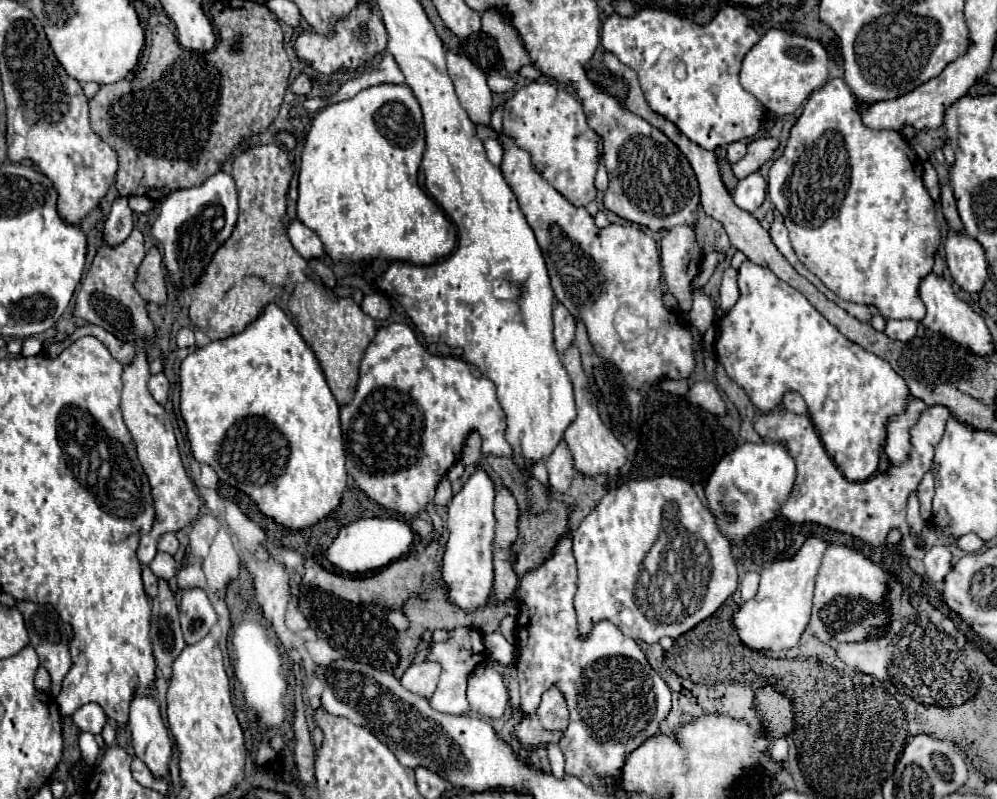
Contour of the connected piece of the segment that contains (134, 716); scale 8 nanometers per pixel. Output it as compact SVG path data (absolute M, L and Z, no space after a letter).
M134 695L130 703L132 747L136 757L140 757L154 775L168 775L168 761L172 753L172 741L168 729L162 723L158 703L152 695Z

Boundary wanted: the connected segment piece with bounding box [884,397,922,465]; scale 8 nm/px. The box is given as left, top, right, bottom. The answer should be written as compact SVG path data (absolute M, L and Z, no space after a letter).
M908 397L906 409L888 419L888 435L886 435L886 455L890 459L890 463L904 463L908 459L908 451L910 451L910 427L916 423L920 411L920 405L914 405L916 397Z

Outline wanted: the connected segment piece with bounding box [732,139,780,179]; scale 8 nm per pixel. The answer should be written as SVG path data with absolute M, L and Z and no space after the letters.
M756 139L756 141L750 141L744 159L740 159L740 163L732 165L732 171L734 171L736 179L744 179L750 173L758 171L768 159L774 157L774 151L778 149L778 145L780 145L778 139Z

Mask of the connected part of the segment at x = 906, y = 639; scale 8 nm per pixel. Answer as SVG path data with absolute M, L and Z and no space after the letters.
M892 577L890 587L892 589L886 595L886 605L890 605L890 611L892 611L890 633L882 639L868 639L862 643L840 643L840 645L834 643L838 657L846 665L862 673L874 675L880 681L890 681L892 685L904 689L906 695L914 697L918 703L924 703L924 705L952 707L972 699L978 693L980 675L976 671L968 671L964 651L954 645L956 641L952 637L938 631L924 615L918 615L914 611L902 583L896 577Z

